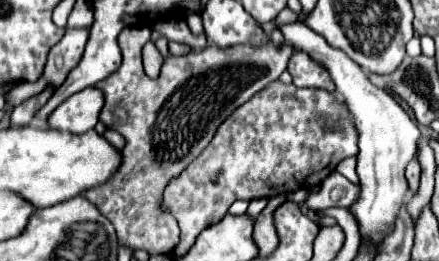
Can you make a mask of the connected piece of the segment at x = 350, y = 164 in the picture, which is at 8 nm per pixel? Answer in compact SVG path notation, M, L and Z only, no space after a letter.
M351 156L351 158L341 160L341 162L339 162L339 166L337 166L337 172L341 172L341 174L343 174L349 182L353 182L353 184L357 184L357 182L359 182L357 172L355 172L355 164L357 164L357 158L355 158L355 156Z

